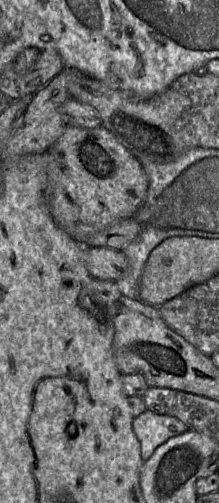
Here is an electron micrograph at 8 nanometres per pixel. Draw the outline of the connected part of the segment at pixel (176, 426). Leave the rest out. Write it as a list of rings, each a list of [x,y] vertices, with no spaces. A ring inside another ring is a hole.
[[[146,409],[133,418],[133,430],[141,444],[141,457],[147,461],[154,451],[167,440],[189,428],[178,418],[154,413]]]

